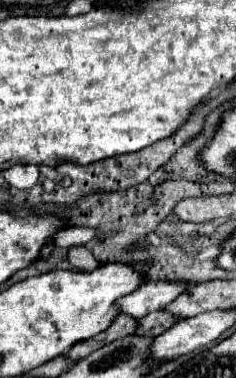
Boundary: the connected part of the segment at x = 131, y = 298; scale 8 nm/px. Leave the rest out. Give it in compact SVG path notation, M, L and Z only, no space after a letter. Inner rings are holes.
M144 282L132 294L116 300L116 306L120 314L142 318L144 314L150 314L154 310L164 310L164 306L176 300L176 296L186 288L188 286L174 282Z

